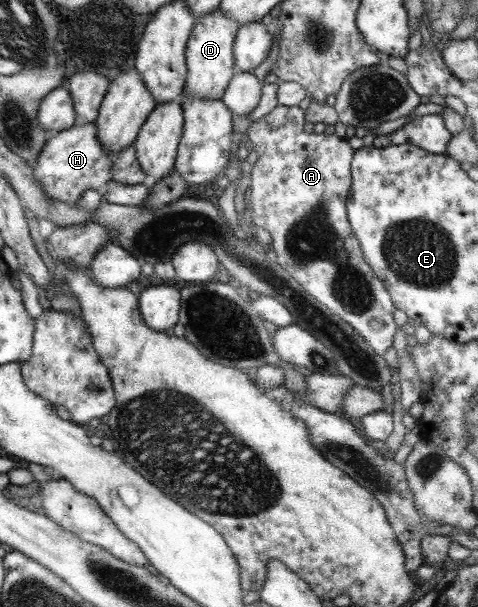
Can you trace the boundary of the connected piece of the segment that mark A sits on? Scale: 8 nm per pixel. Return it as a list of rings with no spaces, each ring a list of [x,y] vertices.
[[[276,105],[266,116],[261,120],[256,120],[256,123],[250,124],[248,129],[243,134],[243,139],[248,142],[248,145],[252,146],[252,150],[258,155],[254,162],[254,166],[250,173],[250,188],[246,192],[244,204],[248,206],[251,212],[252,224],[255,227],[260,227],[266,230],[270,235],[270,242],[272,242],[272,258],[278,263],[287,273],[292,277],[302,290],[307,295],[315,298],[320,304],[328,308],[330,312],[333,312],[335,316],[338,316],[343,322],[346,322],[370,348],[375,354],[380,357],[386,352],[388,347],[392,346],[393,335],[395,334],[397,327],[393,322],[392,312],[394,305],[386,288],[382,284],[382,281],[374,274],[373,270],[366,264],[363,259],[362,251],[360,250],[358,239],[352,234],[347,216],[346,216],[346,199],[351,185],[351,174],[349,172],[349,166],[353,155],[353,149],[348,145],[345,139],[337,137],[334,133],[329,136],[324,134],[306,134],[303,130],[305,119],[303,118],[303,110],[296,106],[282,106]]]

